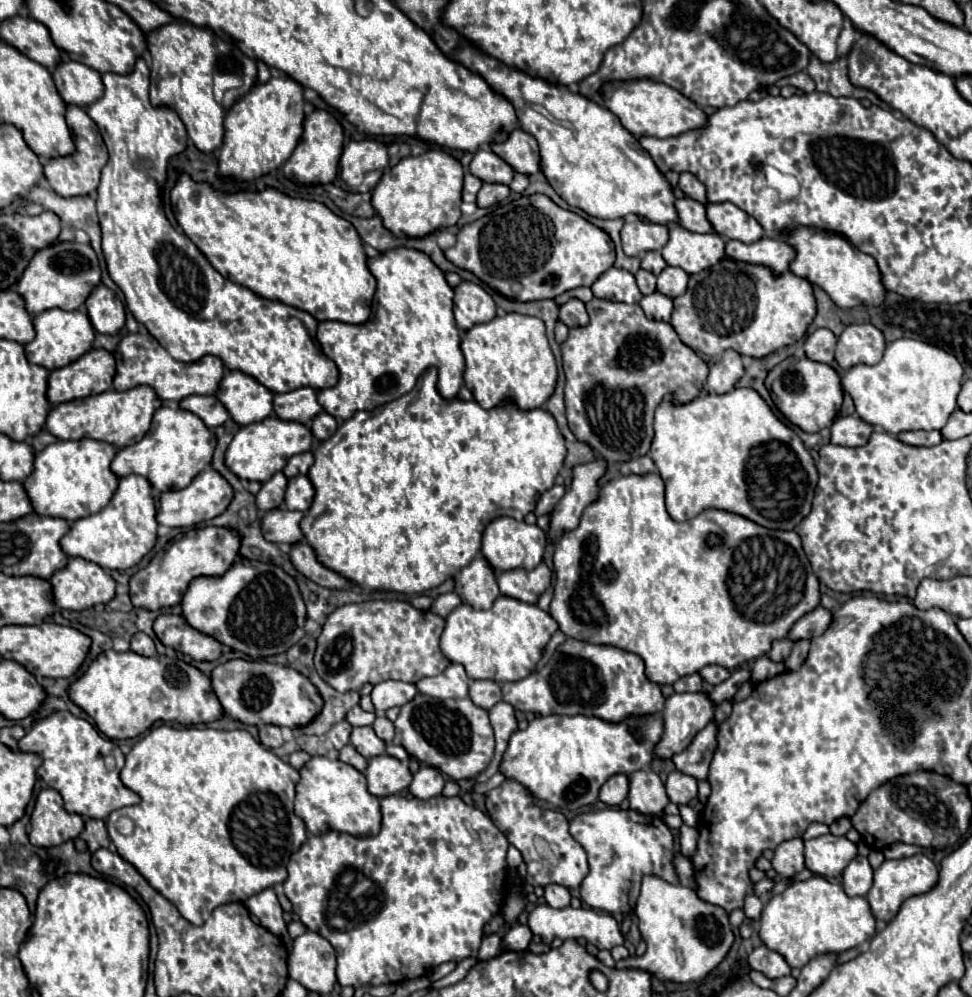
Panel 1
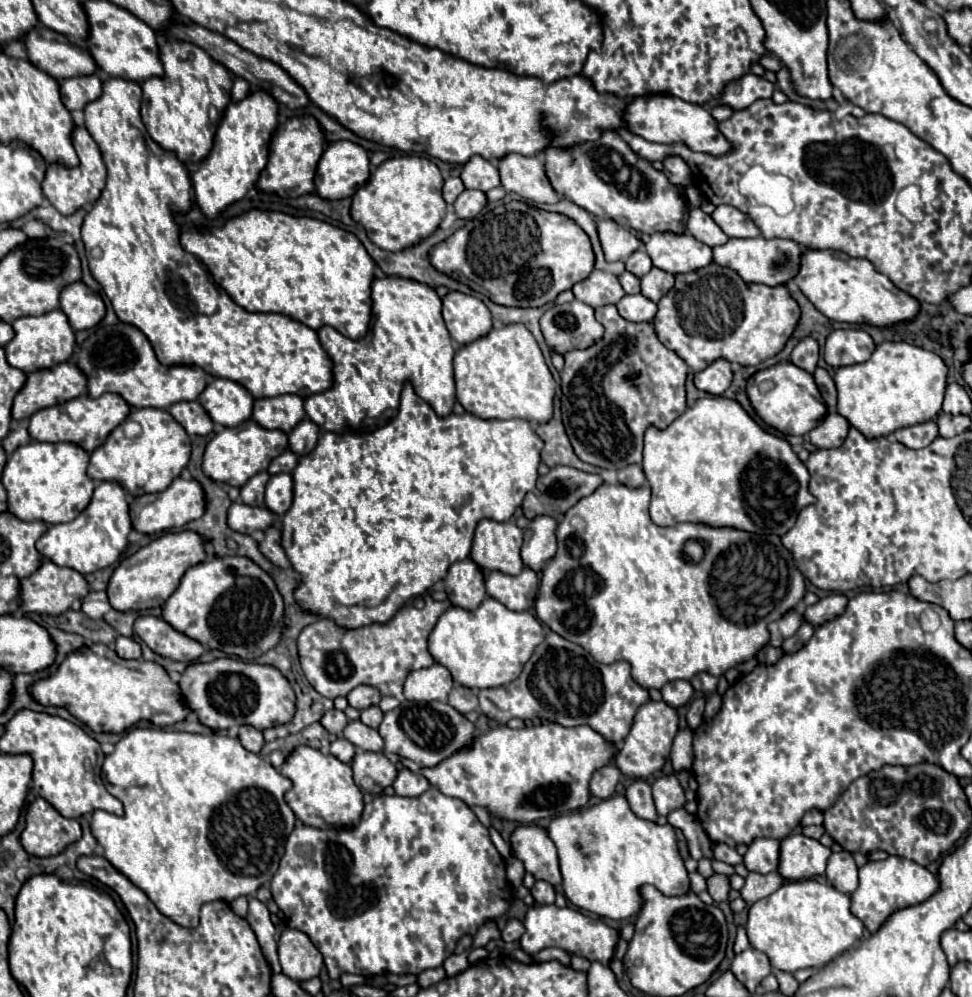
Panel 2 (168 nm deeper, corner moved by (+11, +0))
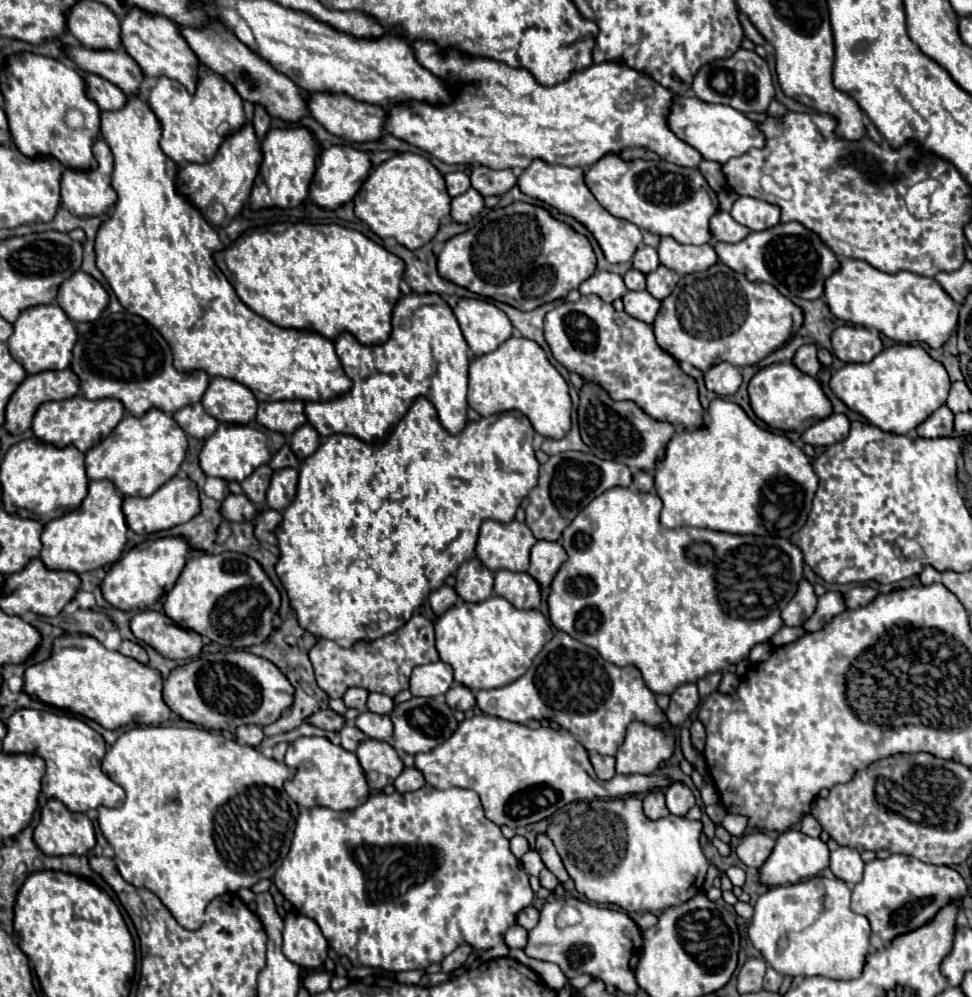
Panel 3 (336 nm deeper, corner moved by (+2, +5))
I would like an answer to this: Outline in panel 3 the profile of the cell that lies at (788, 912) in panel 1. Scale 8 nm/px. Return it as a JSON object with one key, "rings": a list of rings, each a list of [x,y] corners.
{"rings":[[[815,876],[805,882],[775,886],[761,894],[755,902],[755,914],[749,926],[749,938],[753,946],[763,954],[765,962],[779,970],[783,976],[825,976],[835,980],[851,980],[861,976],[865,954],[869,952],[871,926],[869,920],[861,914],[855,914],[851,908],[851,890],[839,878]]]}

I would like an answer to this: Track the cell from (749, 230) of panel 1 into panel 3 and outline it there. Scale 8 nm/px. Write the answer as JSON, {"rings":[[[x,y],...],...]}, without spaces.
{"rings":[[[741,196],[735,200],[731,216],[749,230],[767,230],[779,222],[779,208],[757,198]]]}

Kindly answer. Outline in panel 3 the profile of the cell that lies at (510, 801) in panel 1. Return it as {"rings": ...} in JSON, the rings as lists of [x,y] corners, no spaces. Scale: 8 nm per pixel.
{"rings":[[[539,834],[539,836],[537,836],[537,840],[535,840],[535,850],[539,852],[543,864],[559,878],[559,882],[569,880],[569,874],[567,874],[567,870],[565,870],[565,866],[563,866],[563,862],[561,862],[561,858],[559,858],[553,842],[551,842],[545,834]]]}

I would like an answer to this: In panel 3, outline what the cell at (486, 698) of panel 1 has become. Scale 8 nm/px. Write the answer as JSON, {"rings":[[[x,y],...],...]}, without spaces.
{"rings":[[[455,682],[451,688],[449,688],[449,692],[445,694],[445,698],[447,698],[447,704],[453,708],[453,710],[469,710],[469,708],[473,708],[477,702],[475,702],[475,694],[467,688],[467,686],[463,686],[463,684],[459,684],[459,682]]]}

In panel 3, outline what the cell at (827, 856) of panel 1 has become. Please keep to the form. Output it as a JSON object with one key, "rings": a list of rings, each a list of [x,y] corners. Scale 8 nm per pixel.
{"rings":[[[787,830],[777,838],[777,844],[767,858],[767,862],[759,868],[759,878],[763,884],[795,884],[803,878],[817,876],[821,870],[829,866],[829,848],[821,838],[811,838],[799,830]]]}

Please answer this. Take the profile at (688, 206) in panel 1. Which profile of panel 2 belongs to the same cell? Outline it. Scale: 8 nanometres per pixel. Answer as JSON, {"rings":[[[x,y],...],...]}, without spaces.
{"rings":[[[690,209],[690,219],[688,219],[686,231],[690,235],[694,235],[698,241],[706,243],[708,247],[724,245],[728,241],[728,235],[702,209]]]}

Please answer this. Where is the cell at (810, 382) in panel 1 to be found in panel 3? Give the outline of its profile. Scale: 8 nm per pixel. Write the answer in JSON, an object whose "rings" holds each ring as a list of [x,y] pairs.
{"rings":[[[779,362],[761,368],[749,382],[749,400],[753,412],[765,424],[783,432],[805,432],[833,412],[821,382],[809,374],[803,374],[793,362]]]}

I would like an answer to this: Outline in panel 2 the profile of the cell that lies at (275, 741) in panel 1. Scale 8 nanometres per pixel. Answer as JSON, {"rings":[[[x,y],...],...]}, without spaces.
{"rings":[[[246,725],[240,727],[238,739],[240,739],[240,743],[244,745],[244,749],[248,749],[248,751],[252,751],[252,753],[260,753],[260,749],[262,749],[262,745],[264,745],[262,731],[258,731],[258,729],[254,729],[254,727],[246,727]]]}

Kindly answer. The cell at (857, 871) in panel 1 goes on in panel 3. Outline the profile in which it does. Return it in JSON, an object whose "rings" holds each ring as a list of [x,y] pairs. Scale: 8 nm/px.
{"rings":[[[841,846],[835,852],[831,852],[831,872],[847,882],[849,886],[855,886],[863,878],[863,860],[855,848]]]}

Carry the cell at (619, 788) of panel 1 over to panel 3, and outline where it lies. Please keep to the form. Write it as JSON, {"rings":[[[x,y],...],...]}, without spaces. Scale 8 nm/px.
{"rings":[[[591,752],[589,754],[591,758],[591,764],[595,768],[595,774],[601,778],[601,780],[611,780],[617,772],[615,772],[615,758],[613,756],[603,756],[603,754],[595,754]]]}

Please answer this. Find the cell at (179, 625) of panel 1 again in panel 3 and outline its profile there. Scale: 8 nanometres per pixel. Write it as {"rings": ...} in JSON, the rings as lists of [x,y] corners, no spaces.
{"rings":[[[143,610],[131,618],[133,634],[165,658],[191,658],[203,648],[201,634],[171,622],[163,612]]]}

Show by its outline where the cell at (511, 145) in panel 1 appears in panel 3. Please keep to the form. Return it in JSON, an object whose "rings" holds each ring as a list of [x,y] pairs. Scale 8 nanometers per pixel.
{"rings":[[[533,160],[517,178],[517,186],[521,188],[521,192],[525,192],[531,198],[543,200],[549,206],[555,206],[559,212],[569,214],[573,218],[577,218],[579,222],[583,222],[593,236],[597,238],[607,262],[615,264],[615,262],[627,262],[633,258],[635,250],[639,248],[643,234],[641,228],[631,224],[629,220],[623,218],[615,218],[611,216],[597,200],[595,196],[589,192],[589,188],[583,182],[583,168],[567,168],[567,166],[551,166],[543,160]]]}

